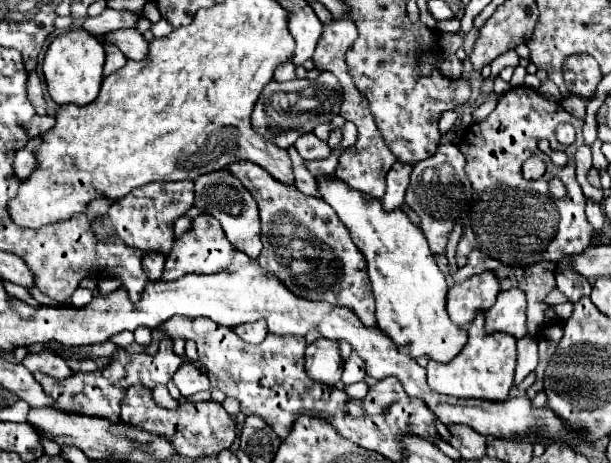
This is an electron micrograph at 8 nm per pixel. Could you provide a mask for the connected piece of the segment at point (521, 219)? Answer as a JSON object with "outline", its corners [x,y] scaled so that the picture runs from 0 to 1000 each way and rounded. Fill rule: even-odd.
{"outline":[[[866,186],[836,190],[820,203],[810,238],[791,263],[761,276],[751,324],[761,333],[761,371],[777,419],[768,479],[758,484],[758,505],[748,527],[748,575],[761,575],[768,544],[777,536],[823,570],[872,570],[879,562],[912,566],[928,549],[944,553],[964,531],[971,492],[957,467],[957,423],[941,389],[941,328],[954,311],[951,276],[954,259],[944,259],[915,220],[892,212]],[[918,263],[931,263],[944,281],[944,302],[935,315],[921,315],[908,298],[908,276]],[[885,298],[895,298],[905,324],[921,324],[931,337],[925,363],[912,363],[882,324],[879,311]],[[869,337],[882,337],[895,354],[895,371],[876,393],[859,389],[853,376],[853,354]],[[905,380],[928,393],[928,423],[918,432],[905,432],[895,415],[895,393]],[[830,410],[869,419],[823,419]]]}

